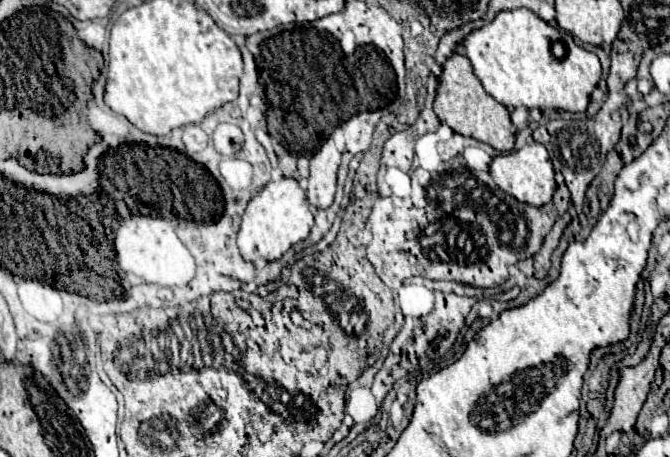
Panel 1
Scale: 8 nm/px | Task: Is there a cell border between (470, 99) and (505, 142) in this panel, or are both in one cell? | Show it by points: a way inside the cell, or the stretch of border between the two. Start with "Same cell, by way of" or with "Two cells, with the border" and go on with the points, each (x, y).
Same cell, by way of (494, 115)

